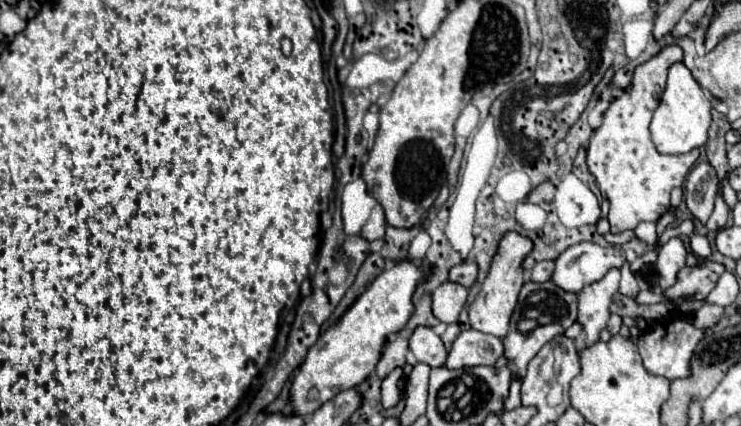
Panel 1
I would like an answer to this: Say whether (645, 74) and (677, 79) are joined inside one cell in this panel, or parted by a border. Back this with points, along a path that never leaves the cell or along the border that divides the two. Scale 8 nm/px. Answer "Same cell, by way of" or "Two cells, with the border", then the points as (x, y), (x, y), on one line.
Two cells, with the border (683, 62), (672, 65), (668, 71), (666, 88), (664, 93), (662, 93), (658, 108), (654, 111), (651, 125), (649, 126), (650, 130)

